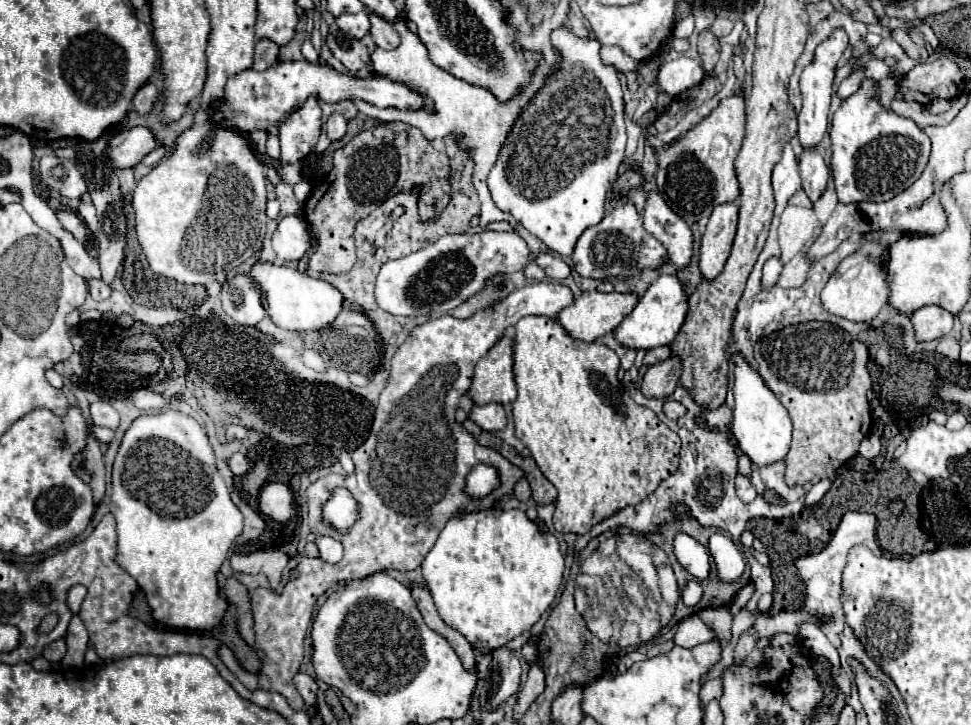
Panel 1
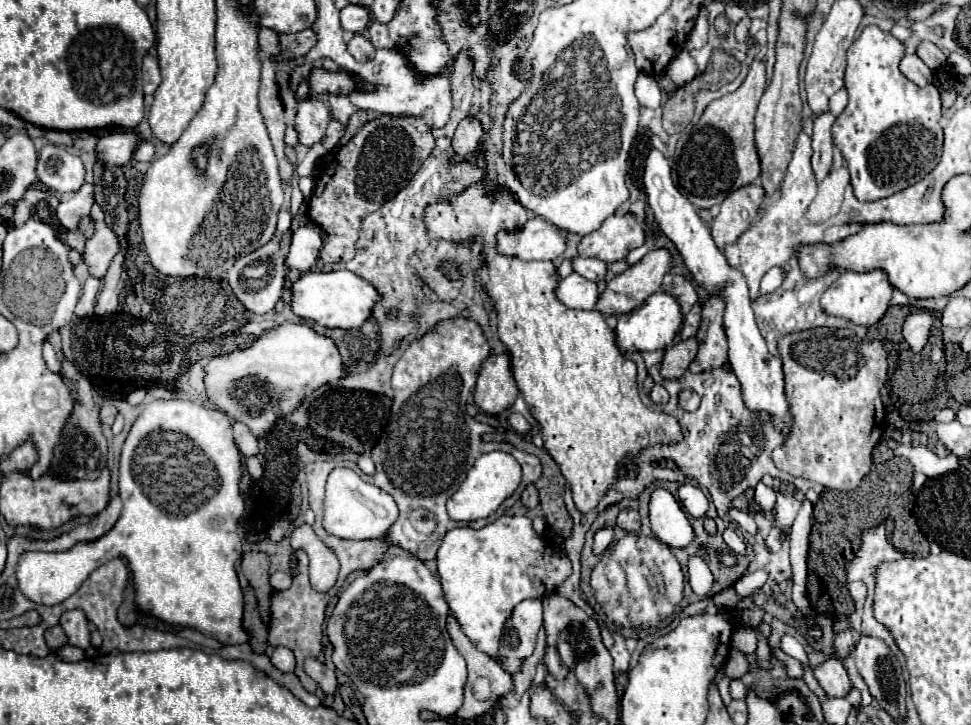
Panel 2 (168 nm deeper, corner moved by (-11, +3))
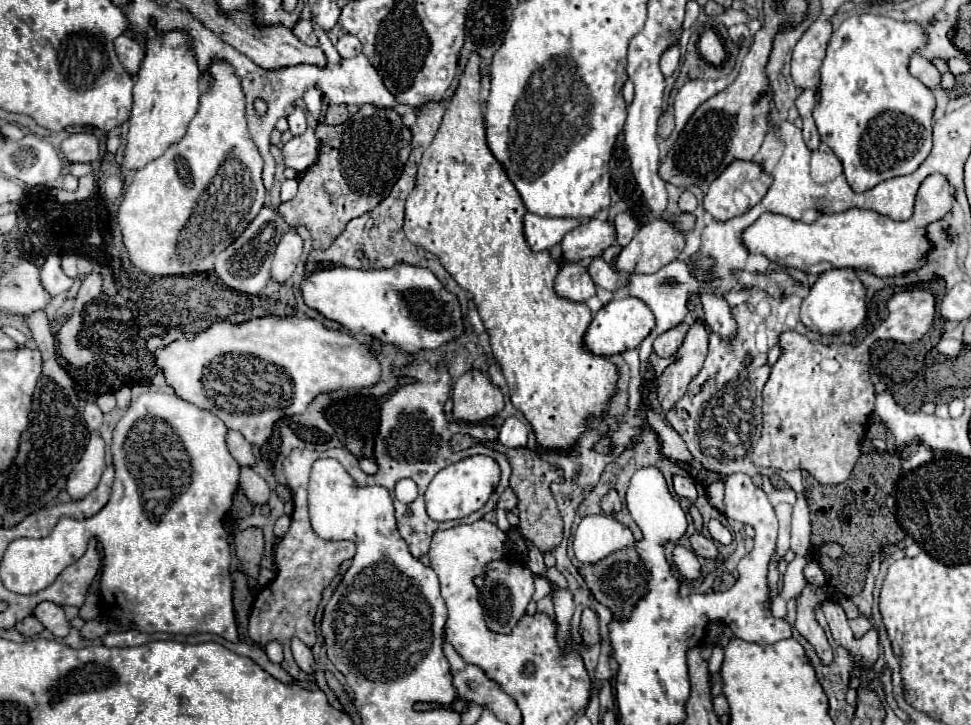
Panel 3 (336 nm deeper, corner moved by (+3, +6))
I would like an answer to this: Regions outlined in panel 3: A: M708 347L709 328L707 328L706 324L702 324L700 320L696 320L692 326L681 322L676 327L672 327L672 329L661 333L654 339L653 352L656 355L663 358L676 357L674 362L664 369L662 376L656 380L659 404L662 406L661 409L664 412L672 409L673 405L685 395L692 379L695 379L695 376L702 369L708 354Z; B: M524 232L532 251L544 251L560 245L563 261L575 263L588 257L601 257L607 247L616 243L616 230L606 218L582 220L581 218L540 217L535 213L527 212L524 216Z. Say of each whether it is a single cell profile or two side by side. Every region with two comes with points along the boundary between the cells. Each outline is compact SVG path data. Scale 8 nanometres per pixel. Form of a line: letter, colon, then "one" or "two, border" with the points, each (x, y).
A: two, border (690, 326), (674, 353), (675, 355)
B: two, border (583, 222), (572, 228), (561, 239), (561, 245)

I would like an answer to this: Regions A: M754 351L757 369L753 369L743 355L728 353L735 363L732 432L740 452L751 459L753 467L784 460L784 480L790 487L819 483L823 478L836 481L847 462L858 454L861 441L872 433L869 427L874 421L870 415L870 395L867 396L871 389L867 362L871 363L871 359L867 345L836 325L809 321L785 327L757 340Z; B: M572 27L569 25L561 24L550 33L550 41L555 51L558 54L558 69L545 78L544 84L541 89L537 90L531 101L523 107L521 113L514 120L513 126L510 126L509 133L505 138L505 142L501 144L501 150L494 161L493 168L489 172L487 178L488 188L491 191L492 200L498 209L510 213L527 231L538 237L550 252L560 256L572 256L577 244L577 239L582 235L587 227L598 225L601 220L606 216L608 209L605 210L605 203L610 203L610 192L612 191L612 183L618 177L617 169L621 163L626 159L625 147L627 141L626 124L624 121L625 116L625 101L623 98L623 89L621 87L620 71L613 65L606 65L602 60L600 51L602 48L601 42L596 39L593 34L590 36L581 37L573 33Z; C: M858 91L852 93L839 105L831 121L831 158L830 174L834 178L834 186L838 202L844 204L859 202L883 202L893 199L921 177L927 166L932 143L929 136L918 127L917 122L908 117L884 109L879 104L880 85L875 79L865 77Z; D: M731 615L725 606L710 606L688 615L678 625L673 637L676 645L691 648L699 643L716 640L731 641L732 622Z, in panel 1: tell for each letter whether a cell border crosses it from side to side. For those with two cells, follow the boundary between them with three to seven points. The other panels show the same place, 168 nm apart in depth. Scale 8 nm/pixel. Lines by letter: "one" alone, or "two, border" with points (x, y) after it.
A: two, border (758, 369), (764, 383), (788, 412), (791, 422), (791, 439), (784, 460)
B: one
C: one
D: two, border (698, 611), (697, 614), (712, 628), (717, 637)

